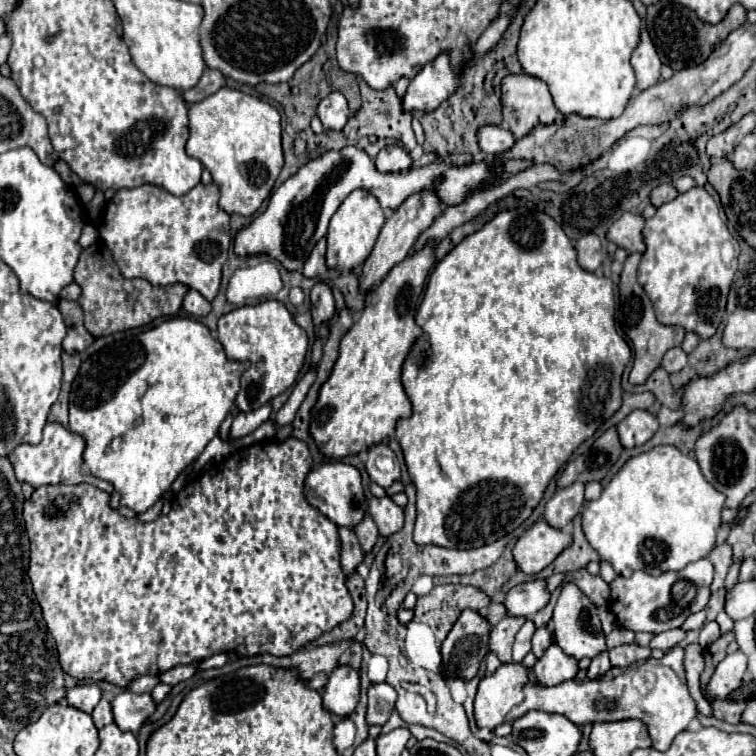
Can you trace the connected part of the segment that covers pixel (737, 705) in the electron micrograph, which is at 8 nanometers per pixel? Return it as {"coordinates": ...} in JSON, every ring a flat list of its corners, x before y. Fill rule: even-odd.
{"coordinates":[[711,701,711,707,713,707,713,713,717,719,721,721,727,721,727,723,739,723,741,719,741,713,745,709,745,701]]}

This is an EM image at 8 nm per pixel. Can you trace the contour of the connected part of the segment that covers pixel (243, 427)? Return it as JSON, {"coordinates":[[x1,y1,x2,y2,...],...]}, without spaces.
{"coordinates":[[263,405,255,411,249,411,249,413,239,413,235,419,233,419,233,425,231,425,231,431,229,431,229,441,237,441,249,433,253,433,263,421,267,421,271,417,271,405]]}

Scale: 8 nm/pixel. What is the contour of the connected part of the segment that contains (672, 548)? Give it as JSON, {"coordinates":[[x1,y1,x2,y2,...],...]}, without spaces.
{"coordinates":[[673,445,653,447,647,453,639,453,613,475,613,479,603,487,599,499,587,501,583,509,583,531,591,547,609,561,617,575,629,577,633,571,679,571,687,563,705,557,713,545,715,535,721,525,721,509,725,495,709,485,695,459,683,455]]}

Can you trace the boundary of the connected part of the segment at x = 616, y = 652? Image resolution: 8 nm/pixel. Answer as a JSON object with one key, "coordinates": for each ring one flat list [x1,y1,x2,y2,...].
{"coordinates":[[621,645,621,647,609,649,609,657,611,657,611,665,625,667,629,663,635,663,635,661,641,661,641,659,649,659,651,657,651,647]]}

